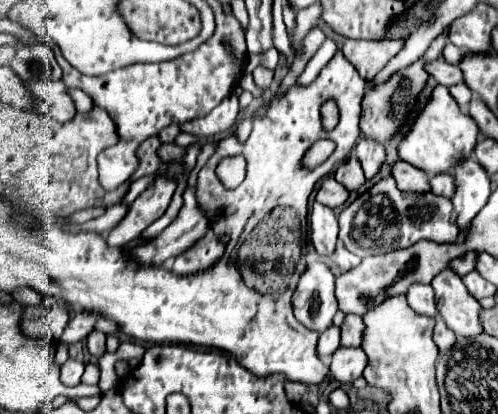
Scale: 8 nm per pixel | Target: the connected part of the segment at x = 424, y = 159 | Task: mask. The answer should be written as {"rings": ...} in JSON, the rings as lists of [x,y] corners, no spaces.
{"rings":[[[438,86],[432,94],[432,100],[412,126],[410,134],[400,142],[398,154],[412,166],[424,170],[430,176],[436,176],[442,172],[452,172],[458,164],[470,158],[474,154],[476,140],[478,140],[478,124],[470,118],[470,114],[464,114],[460,110],[460,106],[450,96],[446,86]]]}

